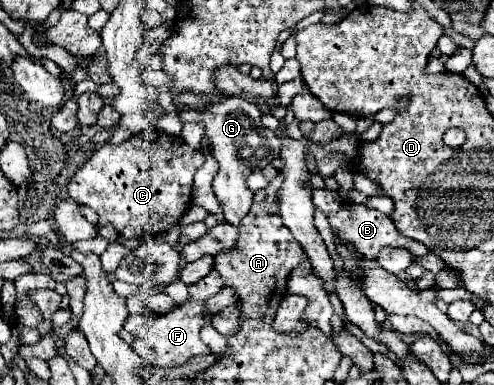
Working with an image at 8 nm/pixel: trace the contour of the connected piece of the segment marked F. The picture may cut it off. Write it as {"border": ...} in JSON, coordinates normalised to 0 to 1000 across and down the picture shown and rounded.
{"border":[[[370,784],[346,800],[334,816],[322,816],[298,852],[298,868],[285,883],[273,883],[265,899],[285,919],[298,945],[322,956],[354,956],[370,951],[387,925],[423,919],[427,904],[407,883],[403,862],[411,852],[411,831],[427,826],[427,810],[407,784]]]}

